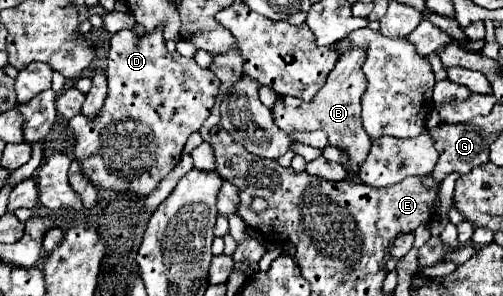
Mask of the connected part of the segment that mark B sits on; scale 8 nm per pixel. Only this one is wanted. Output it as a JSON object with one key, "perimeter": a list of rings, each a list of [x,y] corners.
{"perimeter":[[[354,47],[340,57],[328,81],[324,83],[324,87],[318,91],[318,95],[312,101],[306,103],[296,97],[278,97],[272,107],[274,123],[288,135],[292,131],[316,131],[316,129],[326,131],[330,145],[336,145],[348,151],[350,165],[354,171],[358,171],[360,163],[366,159],[366,153],[372,145],[372,139],[364,131],[362,119],[360,119],[360,97],[366,91],[366,77],[362,73],[364,61],[366,61],[364,49]]]}

